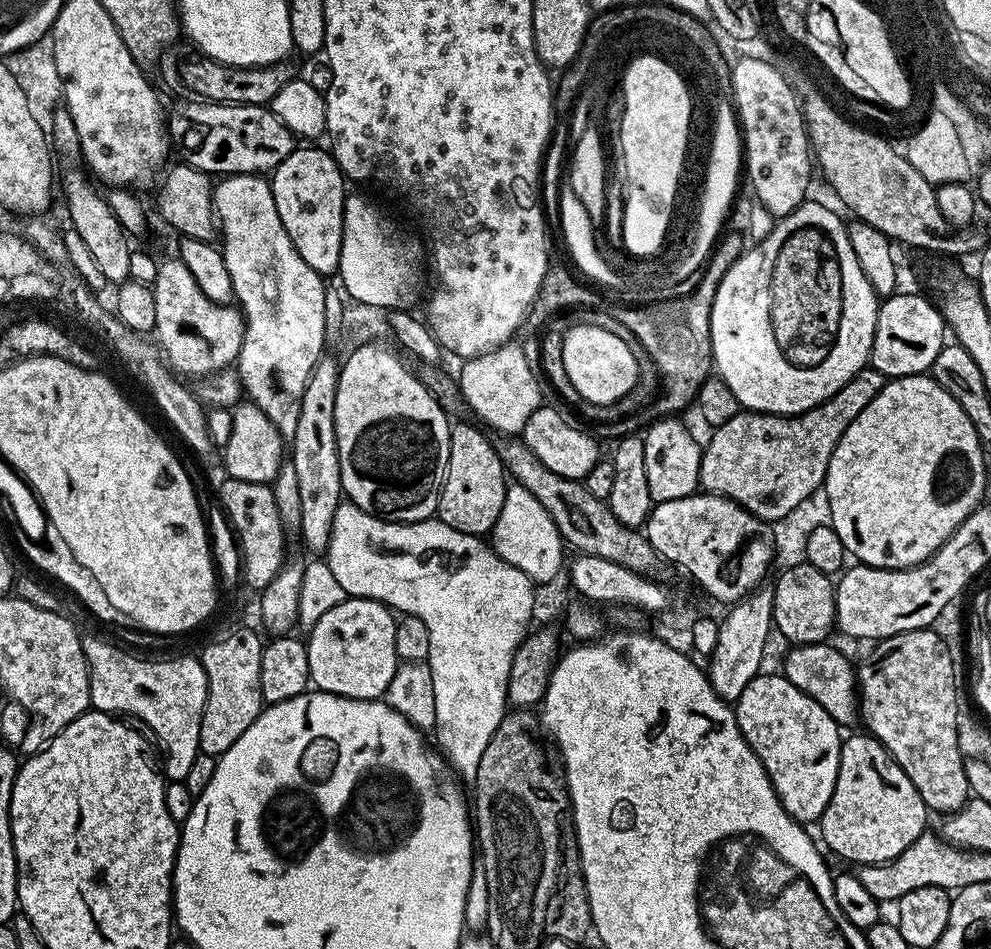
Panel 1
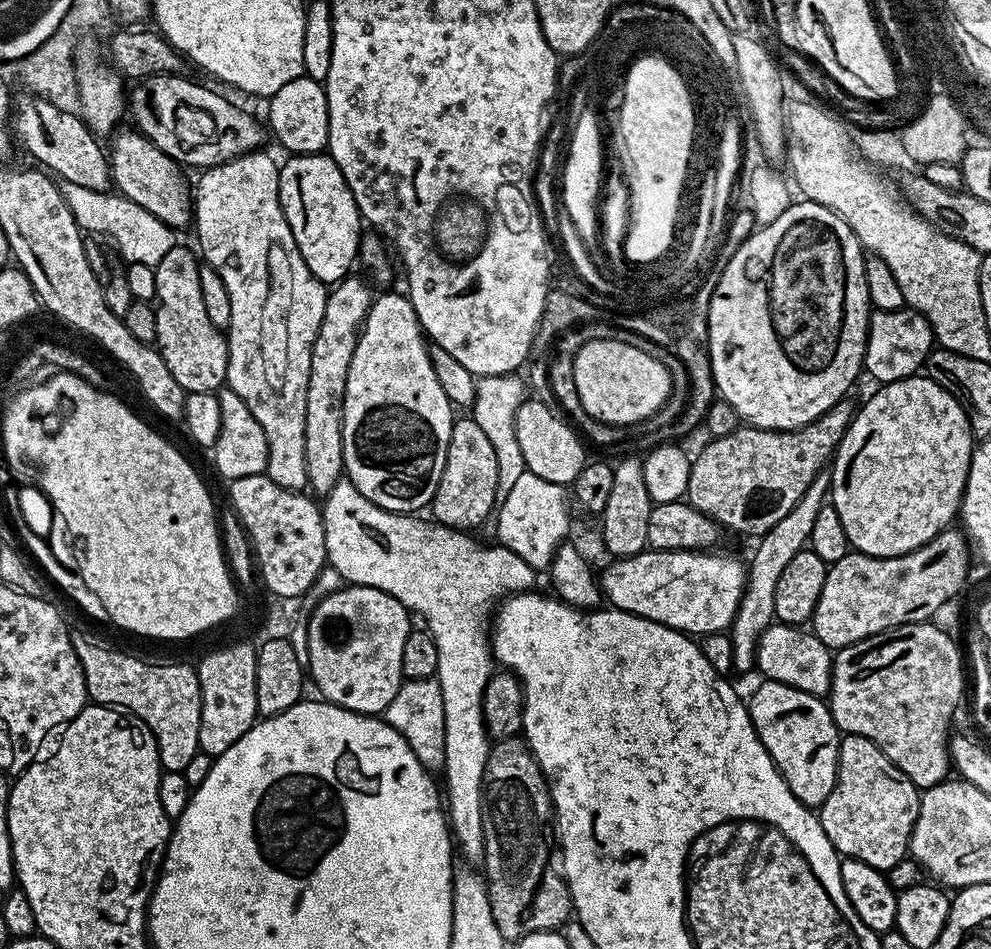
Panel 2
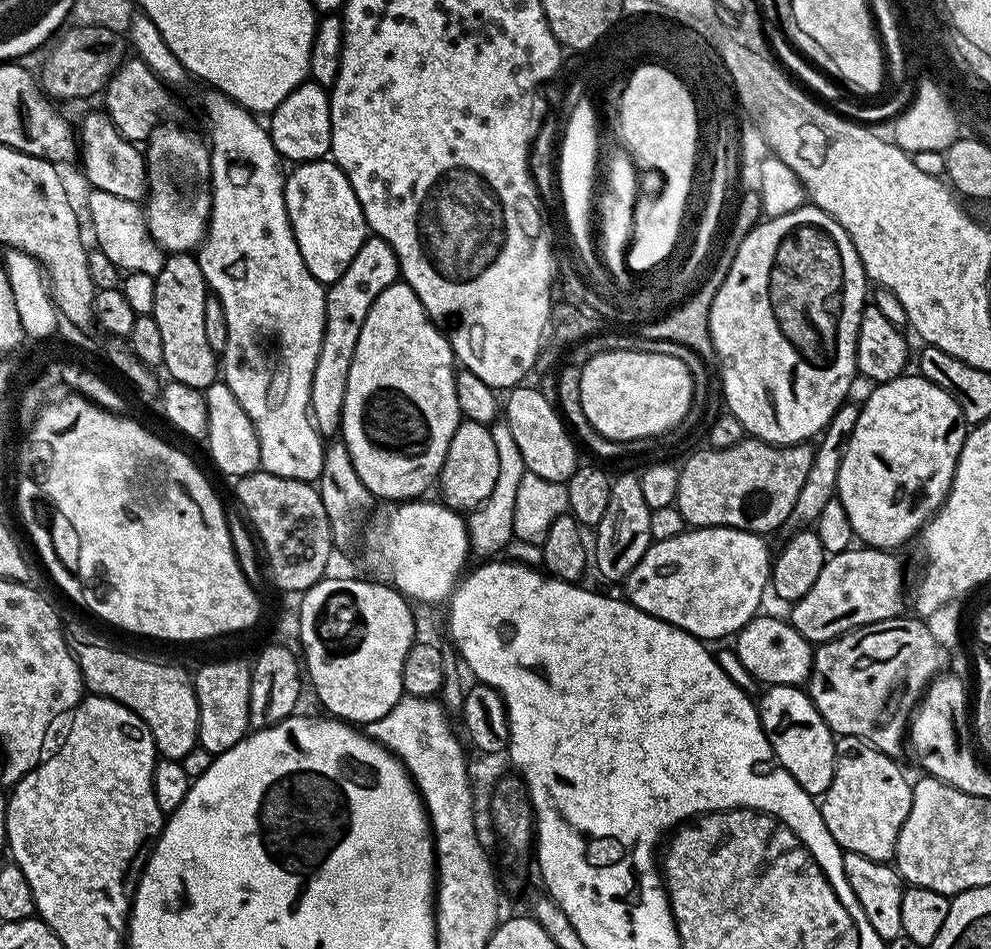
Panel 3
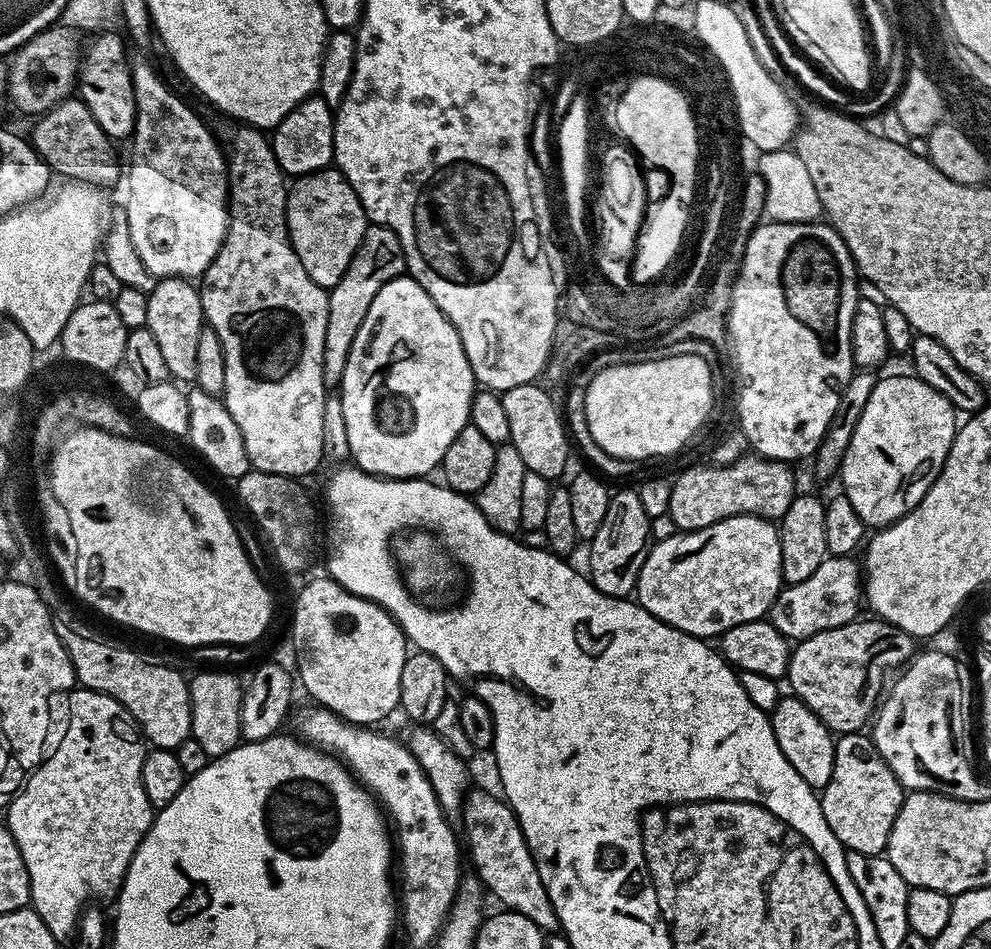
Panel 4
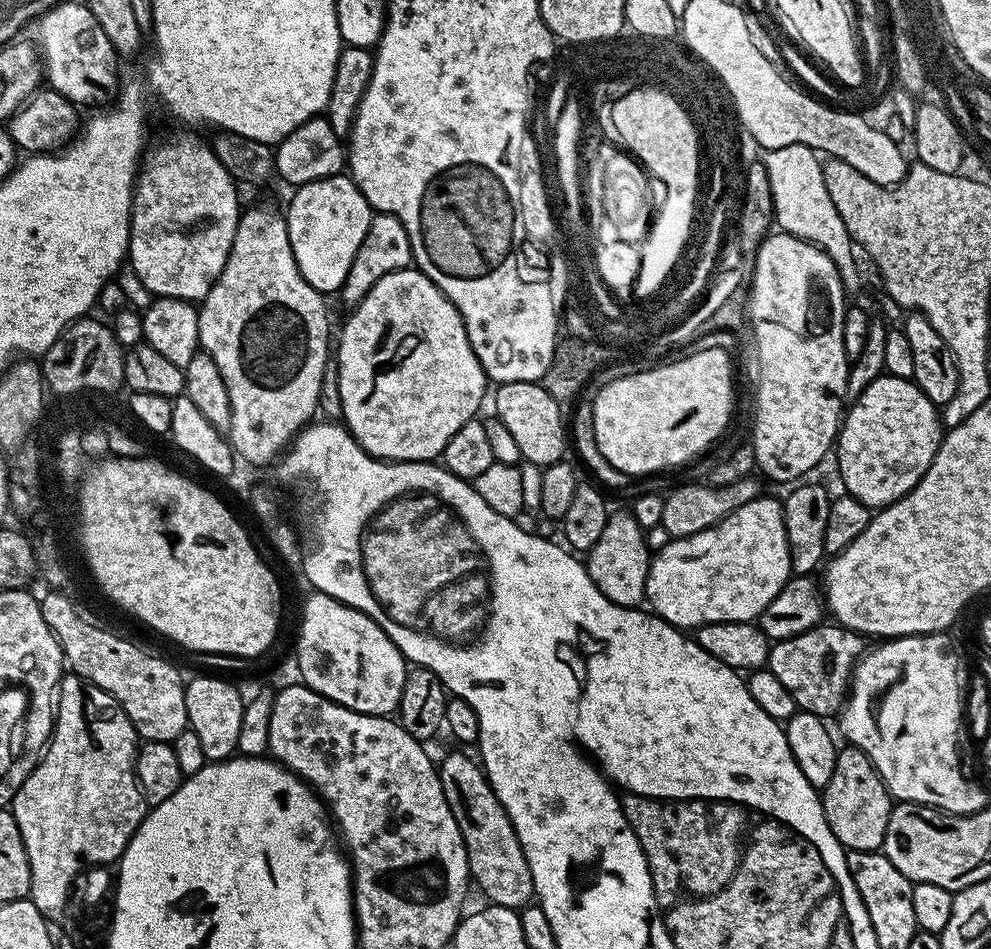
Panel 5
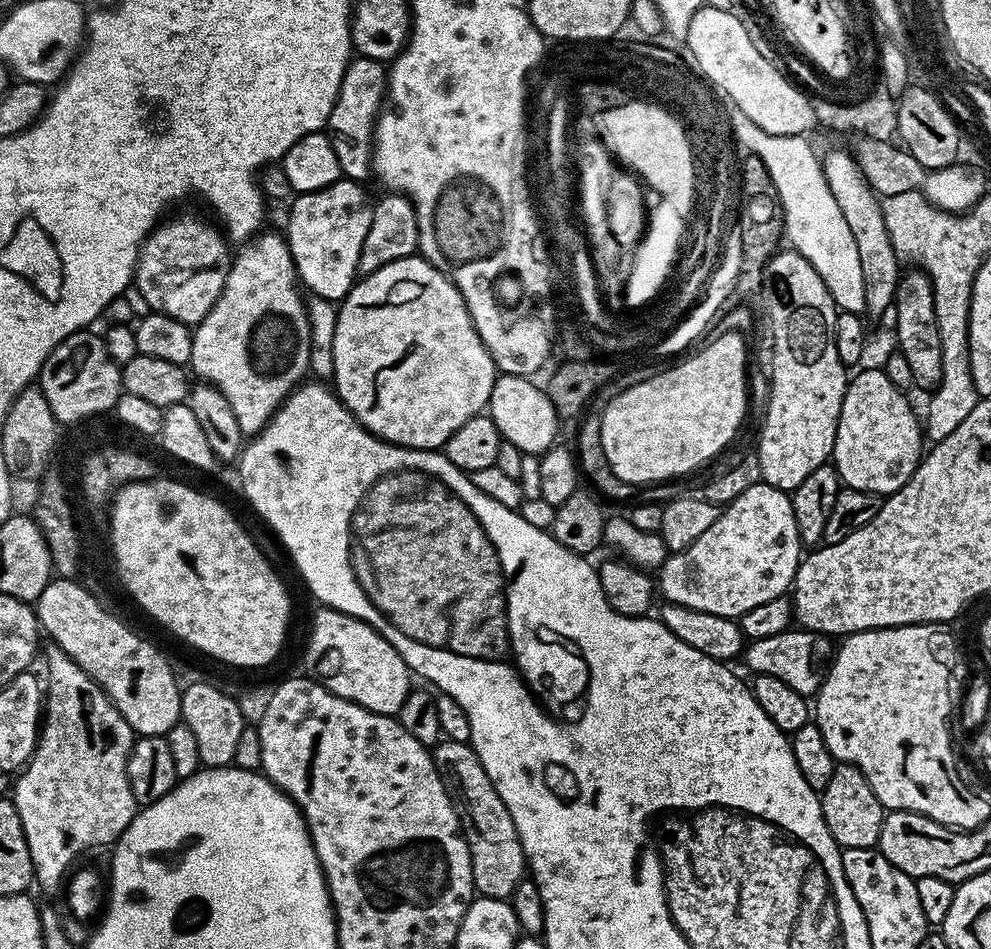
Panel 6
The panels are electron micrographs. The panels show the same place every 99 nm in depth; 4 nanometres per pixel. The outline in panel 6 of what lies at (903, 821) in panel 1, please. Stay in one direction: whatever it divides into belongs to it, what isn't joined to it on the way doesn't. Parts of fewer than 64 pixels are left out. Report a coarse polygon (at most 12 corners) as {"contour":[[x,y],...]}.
{"contour":[[855,764],[819,797],[841,849],[876,848],[886,809]]}

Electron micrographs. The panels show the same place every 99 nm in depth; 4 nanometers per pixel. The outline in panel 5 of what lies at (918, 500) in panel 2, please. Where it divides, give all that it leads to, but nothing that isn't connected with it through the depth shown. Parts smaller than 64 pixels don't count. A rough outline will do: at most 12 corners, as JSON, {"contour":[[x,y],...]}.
{"contour":[[880,376],[843,413],[843,491],[873,510],[930,470],[937,405]]}

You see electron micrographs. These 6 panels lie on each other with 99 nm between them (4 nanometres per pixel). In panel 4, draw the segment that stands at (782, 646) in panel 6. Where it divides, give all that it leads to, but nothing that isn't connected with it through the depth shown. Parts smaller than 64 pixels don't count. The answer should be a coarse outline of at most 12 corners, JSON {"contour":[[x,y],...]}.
{"contour":[[879,618],[799,641],[786,681],[833,734],[878,708],[917,641]]}

